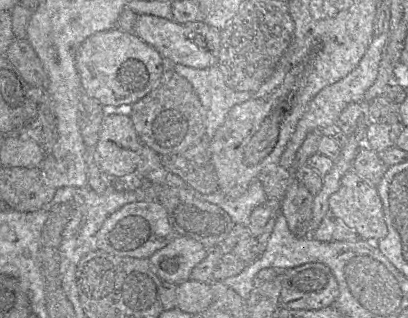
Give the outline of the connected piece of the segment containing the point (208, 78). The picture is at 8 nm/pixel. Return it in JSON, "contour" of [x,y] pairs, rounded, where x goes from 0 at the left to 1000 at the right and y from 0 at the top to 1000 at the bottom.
{"contour":[[[404,179],[397,182],[397,198],[402,223],[429,223],[473,270],[502,352],[505,434],[525,425],[571,333],[613,311],[623,292],[564,277],[551,261],[532,201],[480,217],[429,198]]]}

